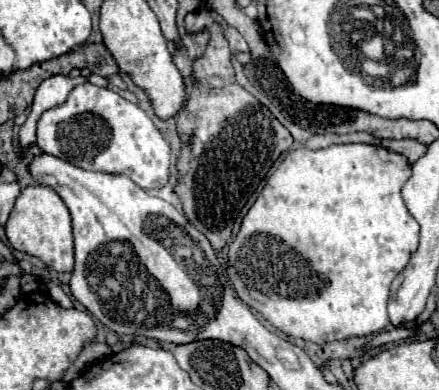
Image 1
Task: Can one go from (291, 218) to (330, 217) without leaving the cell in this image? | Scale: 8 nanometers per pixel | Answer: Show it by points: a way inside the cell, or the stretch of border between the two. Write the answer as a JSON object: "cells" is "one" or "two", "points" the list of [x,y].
{"cells":"one","points":[[309,215]]}

